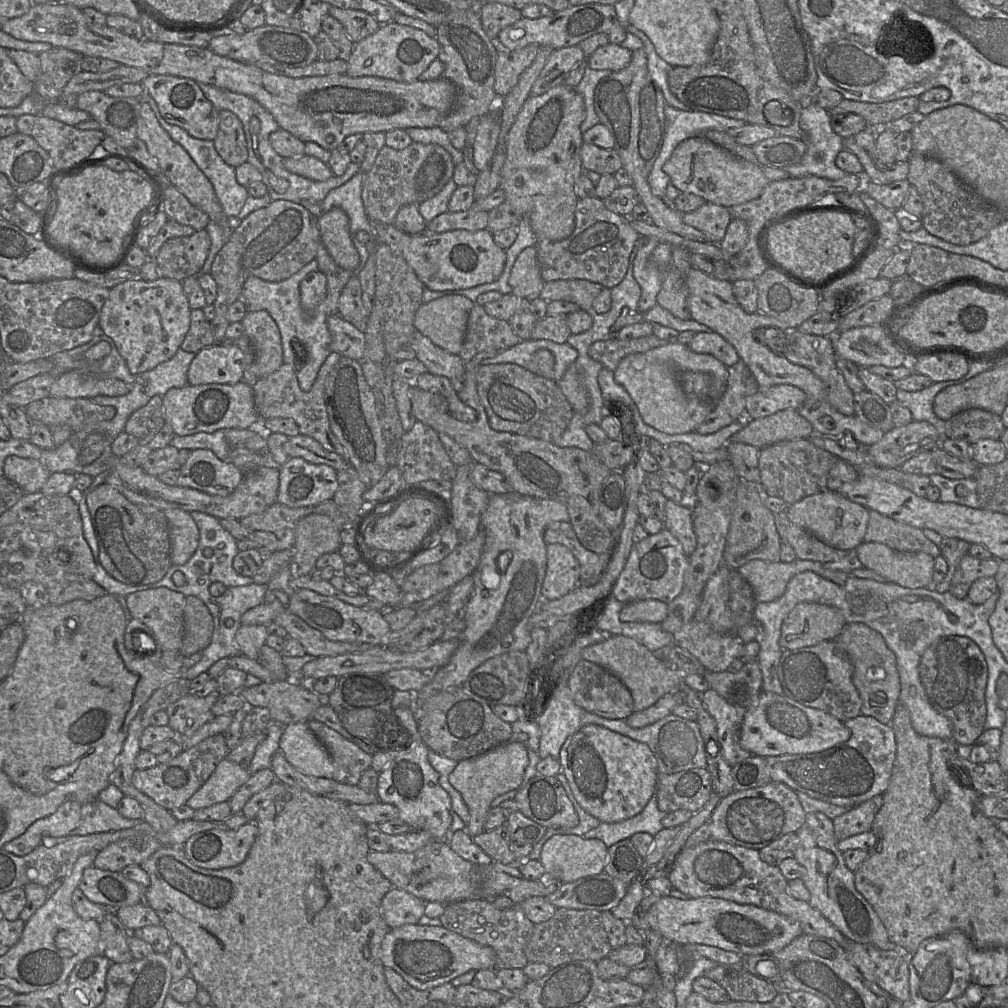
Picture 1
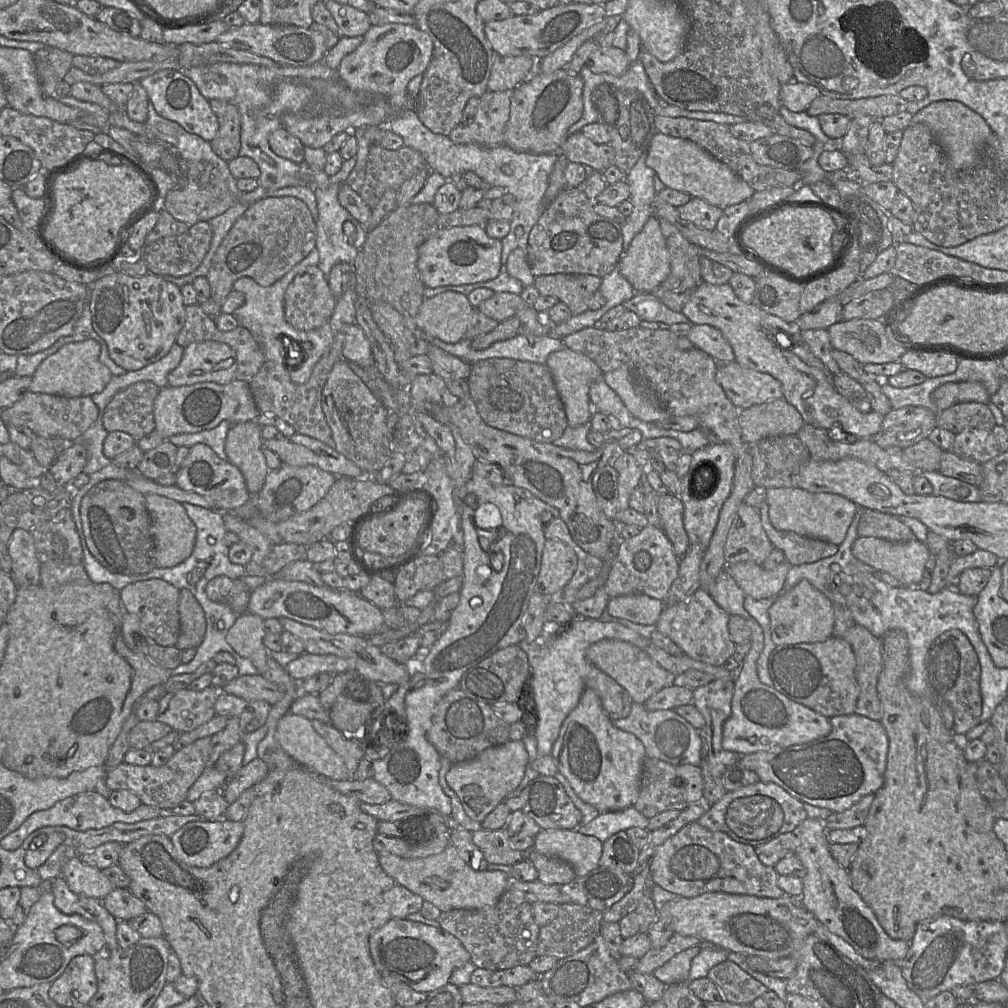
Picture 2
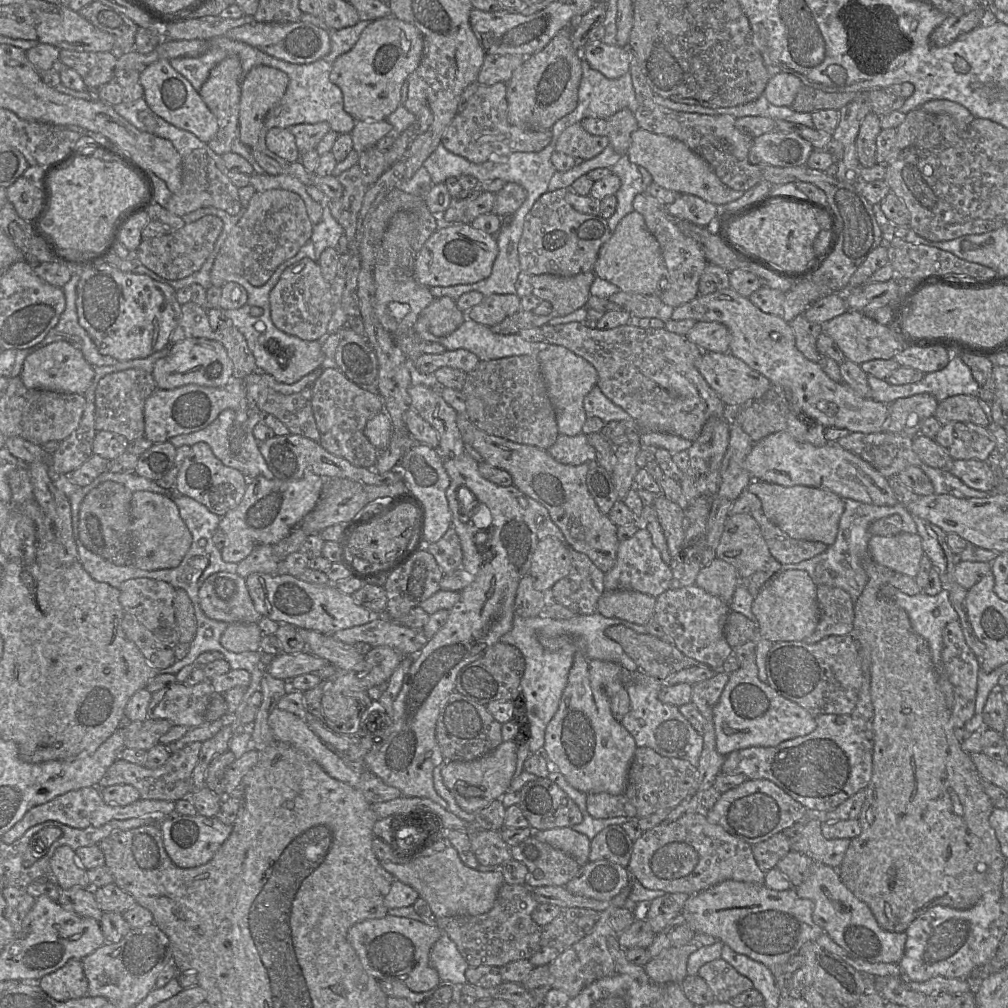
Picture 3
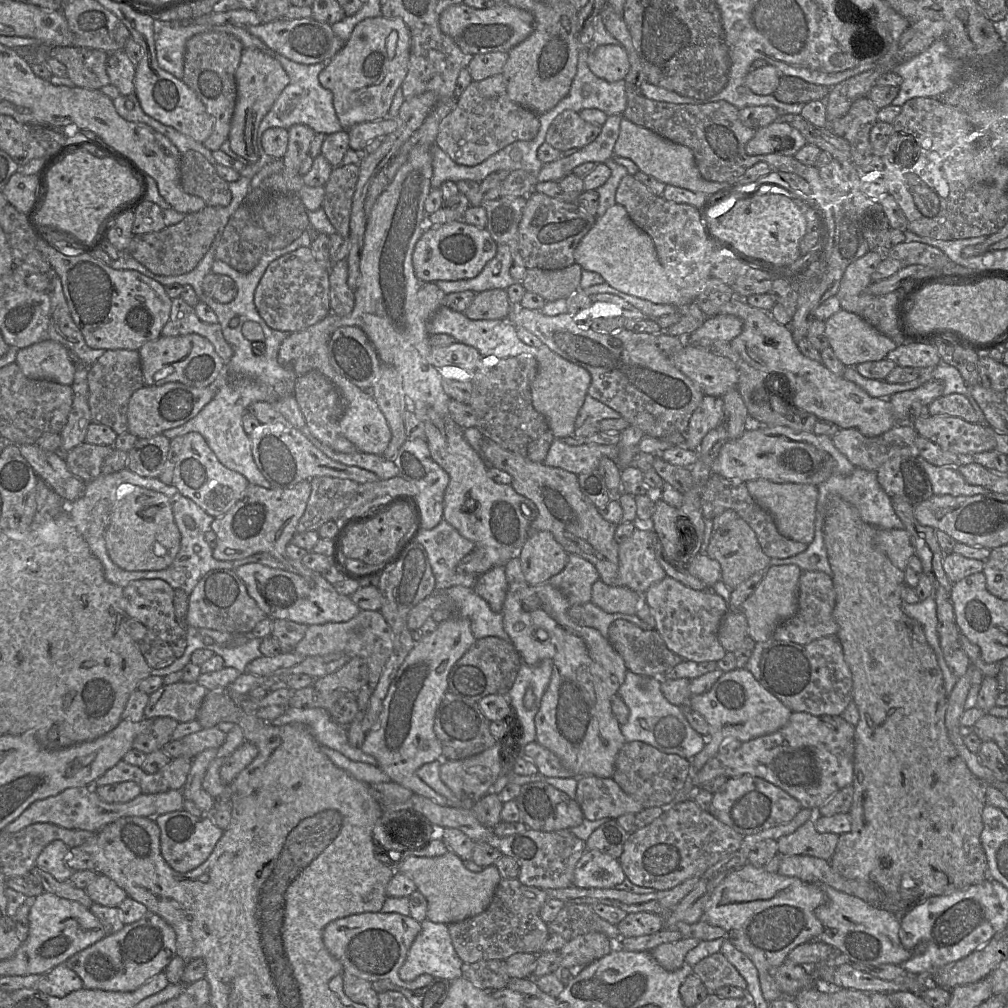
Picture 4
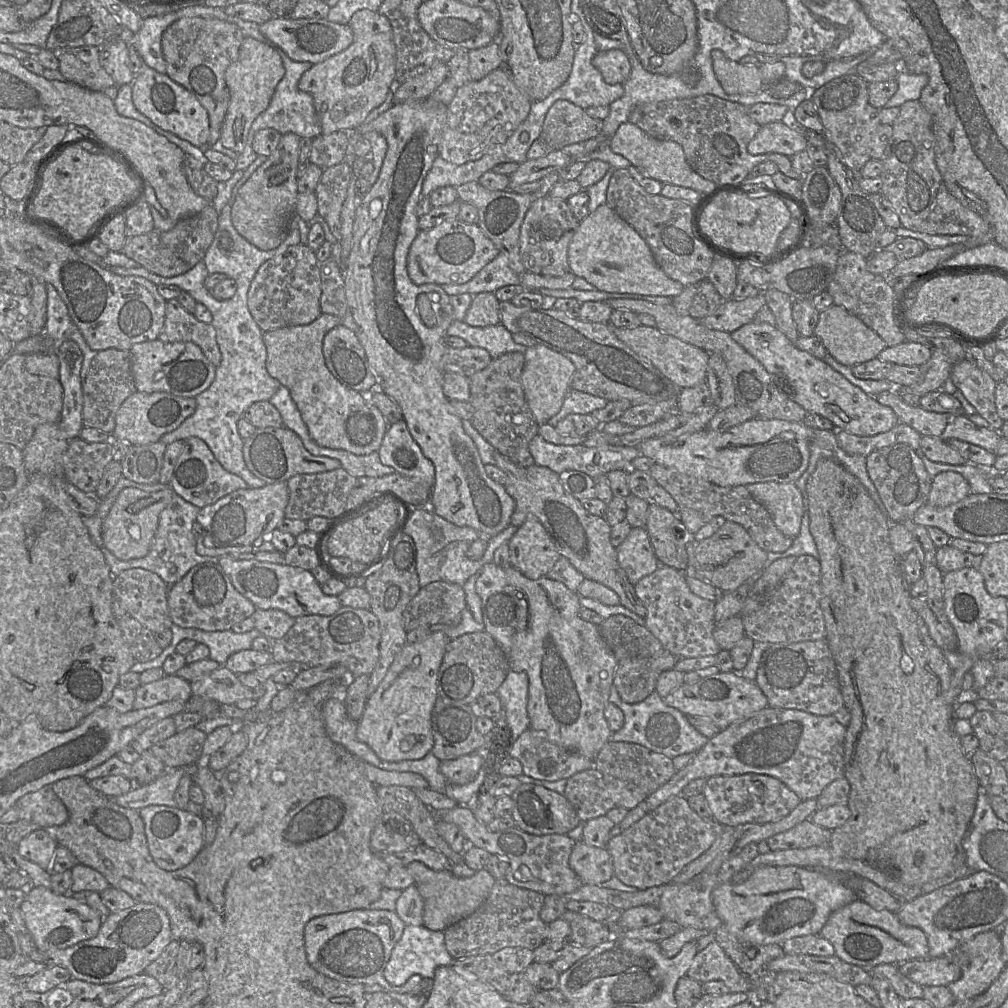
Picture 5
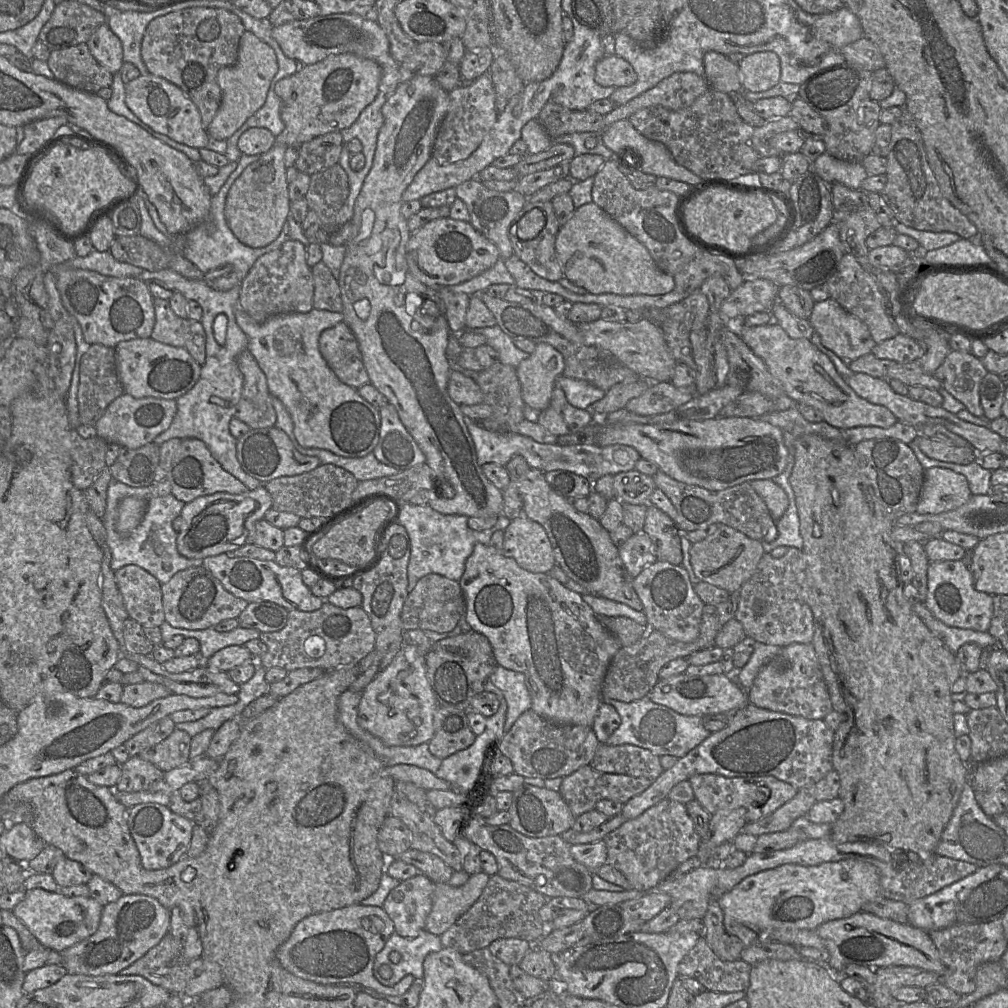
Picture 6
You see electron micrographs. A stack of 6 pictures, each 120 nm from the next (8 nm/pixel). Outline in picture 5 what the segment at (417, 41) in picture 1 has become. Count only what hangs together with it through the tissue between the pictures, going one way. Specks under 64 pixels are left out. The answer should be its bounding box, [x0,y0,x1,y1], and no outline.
[298,9,396,135]

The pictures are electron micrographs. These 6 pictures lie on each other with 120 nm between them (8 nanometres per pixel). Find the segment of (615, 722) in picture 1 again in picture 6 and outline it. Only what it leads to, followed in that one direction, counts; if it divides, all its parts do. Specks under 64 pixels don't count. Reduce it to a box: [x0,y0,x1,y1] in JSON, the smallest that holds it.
[603,696,711,758]

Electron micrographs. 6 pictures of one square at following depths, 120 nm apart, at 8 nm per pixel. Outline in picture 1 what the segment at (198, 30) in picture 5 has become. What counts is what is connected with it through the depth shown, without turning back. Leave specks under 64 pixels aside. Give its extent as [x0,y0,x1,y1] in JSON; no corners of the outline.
[213,111,248,168]

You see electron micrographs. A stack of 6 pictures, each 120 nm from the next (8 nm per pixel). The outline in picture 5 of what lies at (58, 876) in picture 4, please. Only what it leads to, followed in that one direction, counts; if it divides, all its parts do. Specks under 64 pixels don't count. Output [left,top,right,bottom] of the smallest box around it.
[17,829,58,873]

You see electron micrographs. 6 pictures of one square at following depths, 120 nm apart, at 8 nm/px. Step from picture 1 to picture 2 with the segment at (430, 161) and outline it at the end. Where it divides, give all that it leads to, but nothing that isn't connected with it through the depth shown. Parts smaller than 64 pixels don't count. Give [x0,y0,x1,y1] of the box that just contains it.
[359,143,429,208]

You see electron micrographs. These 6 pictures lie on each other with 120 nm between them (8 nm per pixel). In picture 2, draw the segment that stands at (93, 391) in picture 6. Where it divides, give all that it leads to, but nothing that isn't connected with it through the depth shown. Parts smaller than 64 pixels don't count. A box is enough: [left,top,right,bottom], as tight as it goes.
[102,381,160,442]

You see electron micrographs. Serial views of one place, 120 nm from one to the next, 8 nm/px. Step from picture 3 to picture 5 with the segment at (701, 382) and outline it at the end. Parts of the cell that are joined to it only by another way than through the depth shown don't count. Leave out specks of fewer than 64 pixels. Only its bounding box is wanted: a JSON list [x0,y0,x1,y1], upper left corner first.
[500,301,681,410]

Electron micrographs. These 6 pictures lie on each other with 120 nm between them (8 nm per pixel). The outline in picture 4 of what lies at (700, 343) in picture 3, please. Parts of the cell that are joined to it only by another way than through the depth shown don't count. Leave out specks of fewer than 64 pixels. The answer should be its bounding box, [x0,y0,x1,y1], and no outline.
[686,314,742,343]

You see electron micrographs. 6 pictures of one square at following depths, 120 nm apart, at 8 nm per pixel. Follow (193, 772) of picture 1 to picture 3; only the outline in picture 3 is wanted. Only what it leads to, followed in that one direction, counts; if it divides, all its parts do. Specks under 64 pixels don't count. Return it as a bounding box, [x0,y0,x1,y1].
[98,742,202,803]

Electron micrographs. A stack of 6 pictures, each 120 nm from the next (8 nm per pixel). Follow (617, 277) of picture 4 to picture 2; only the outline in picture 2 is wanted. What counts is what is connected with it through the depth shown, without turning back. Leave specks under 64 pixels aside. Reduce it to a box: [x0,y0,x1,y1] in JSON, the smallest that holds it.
[620,216,670,293]

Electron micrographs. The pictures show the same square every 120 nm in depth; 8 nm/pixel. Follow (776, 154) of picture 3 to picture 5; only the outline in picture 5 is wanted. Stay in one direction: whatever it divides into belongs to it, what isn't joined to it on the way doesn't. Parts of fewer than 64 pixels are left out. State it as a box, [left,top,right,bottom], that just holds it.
[748,122,809,157]

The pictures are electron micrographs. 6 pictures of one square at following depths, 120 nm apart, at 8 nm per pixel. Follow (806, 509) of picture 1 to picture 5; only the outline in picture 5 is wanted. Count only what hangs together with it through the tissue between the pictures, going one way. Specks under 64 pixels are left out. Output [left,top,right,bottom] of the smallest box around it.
[746,481,804,538]

